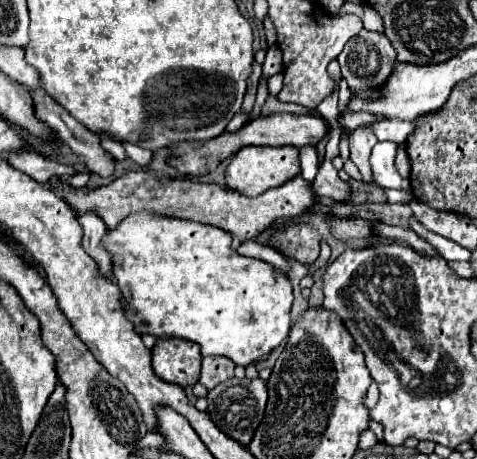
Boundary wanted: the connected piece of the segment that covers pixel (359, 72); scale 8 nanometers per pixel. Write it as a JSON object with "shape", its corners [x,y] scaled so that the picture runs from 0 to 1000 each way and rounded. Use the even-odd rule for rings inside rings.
{"shape":[[[759,63],[709,120],[717,168],[738,198],[788,194],[830,142],[830,111],[809,76]]]}

